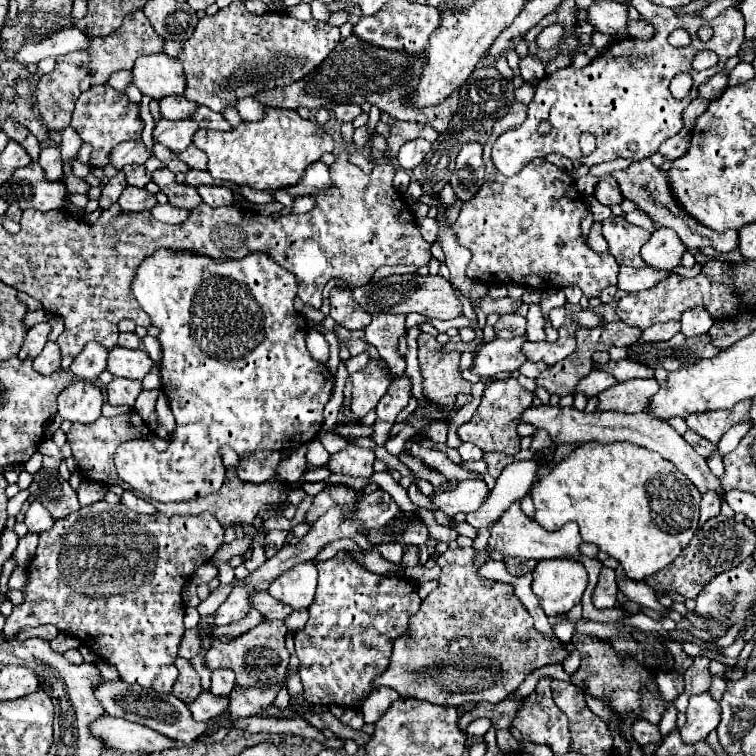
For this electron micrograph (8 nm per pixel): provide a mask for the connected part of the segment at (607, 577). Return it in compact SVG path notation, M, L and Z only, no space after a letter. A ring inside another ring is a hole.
M603 568L593 592L593 604L597 608L613 608L617 600L617 578L611 568Z

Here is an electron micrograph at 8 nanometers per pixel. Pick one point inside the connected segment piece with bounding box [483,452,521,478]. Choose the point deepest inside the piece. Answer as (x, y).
(496, 461)

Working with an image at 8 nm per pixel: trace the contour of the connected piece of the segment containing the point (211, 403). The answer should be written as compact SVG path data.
M159 248L159 250L155 250L155 254L147 256L139 264L139 268L133 276L133 282L131 282L131 294L135 296L137 304L151 316L153 326L157 326L161 330L161 334L157 336L161 350L163 350L161 388L167 394L171 410L177 420L175 430L169 434L169 448L165 452L157 452L149 439L142 438L125 442L117 448L117 452L115 452L117 474L135 492L139 492L145 498L157 500L157 502L179 502L179 500L191 500L191 498L199 498L199 496L209 496L209 494L219 492L219 488L223 486L223 480L225 480L225 464L223 464L223 458L219 452L221 446L229 446L237 452L237 456L247 458L257 450L291 450L291 448L311 442L319 434L321 424L323 424L323 408L331 398L335 378L331 376L331 372L327 370L325 364L313 360L311 354L307 352L307 346L305 346L305 336L309 332L307 318L293 308L293 298L297 296L295 276L291 276L291 272L287 272L283 266L279 266L267 252L251 252L243 260L215 260L215 258L199 254L199 252L177 252L171 248Z

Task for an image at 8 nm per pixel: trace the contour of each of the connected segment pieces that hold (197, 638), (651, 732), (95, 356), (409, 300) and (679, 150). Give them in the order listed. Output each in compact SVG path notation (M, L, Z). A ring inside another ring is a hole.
M201 624L193 630L185 630L183 644L179 646L179 656L183 658L195 658L201 652Z
M643 718L633 720L633 724L631 724L631 734L633 734L633 738L637 740L639 746L645 746L645 744L649 744L649 742L661 742L659 728L653 726L653 724L647 724L647 720L643 720Z
M89 342L85 350L73 360L71 372L81 380L95 380L107 368L109 350L97 342Z
M403 274L403 276L387 276L381 282L365 284L363 288L353 290L353 298L361 308L365 308L369 314L375 312L391 312L391 314L409 314L417 312L427 318L437 318L437 320L451 320L461 316L461 300L455 294L455 288L445 280L443 276L419 276L419 274Z
M683 128L677 136L673 136L673 138L665 140L665 142L661 144L659 152L661 152L667 160L681 158L681 156L687 152L687 148L689 148L689 138L691 138L691 130Z

